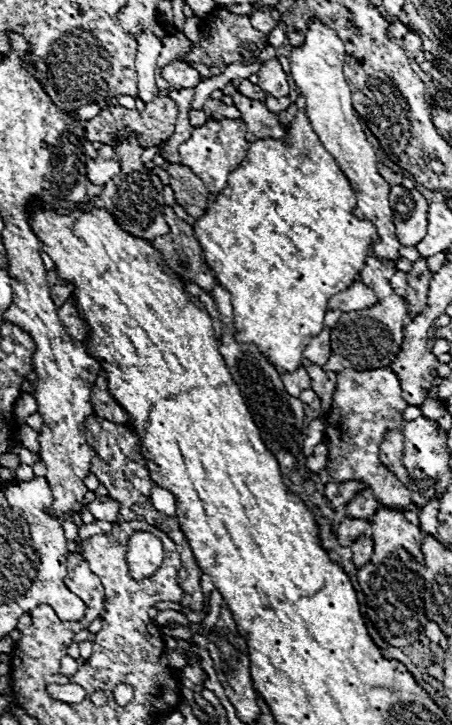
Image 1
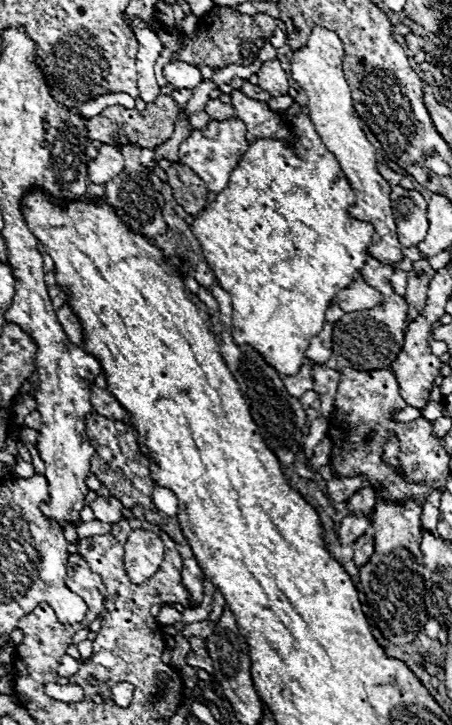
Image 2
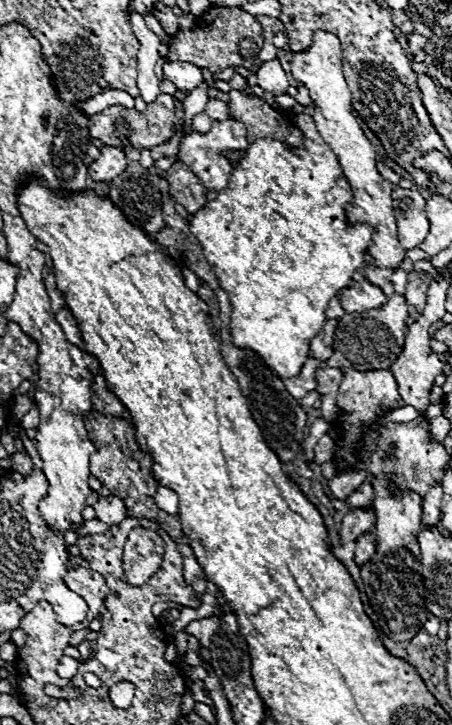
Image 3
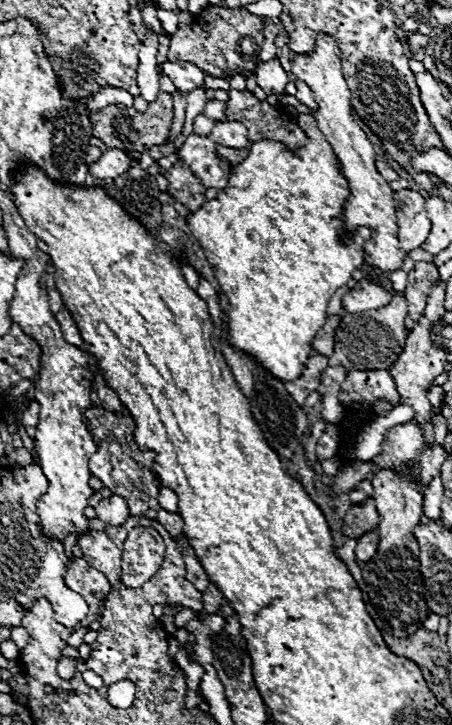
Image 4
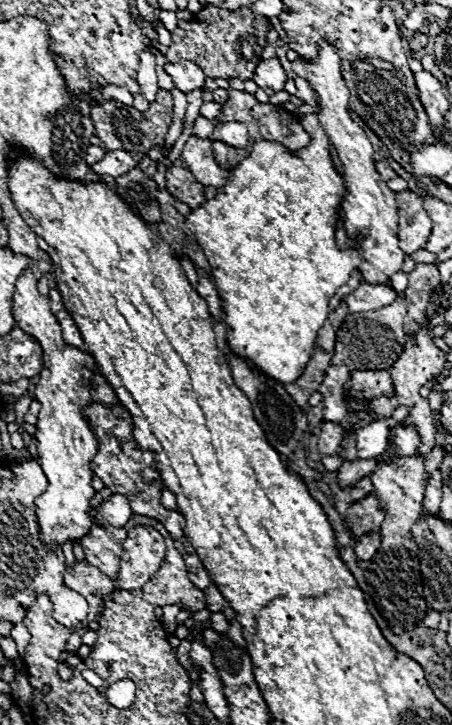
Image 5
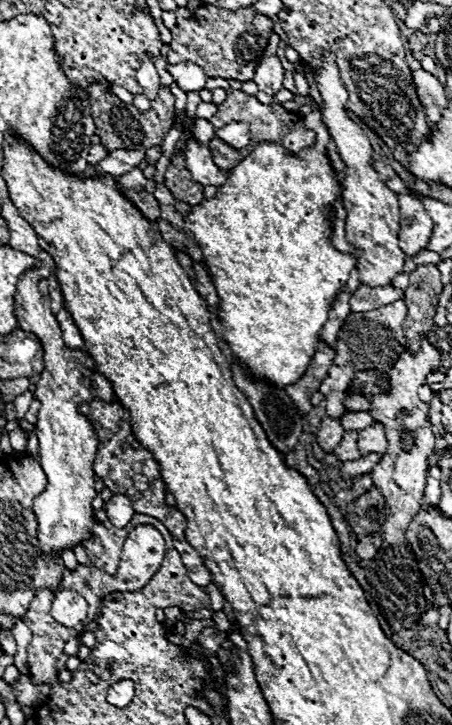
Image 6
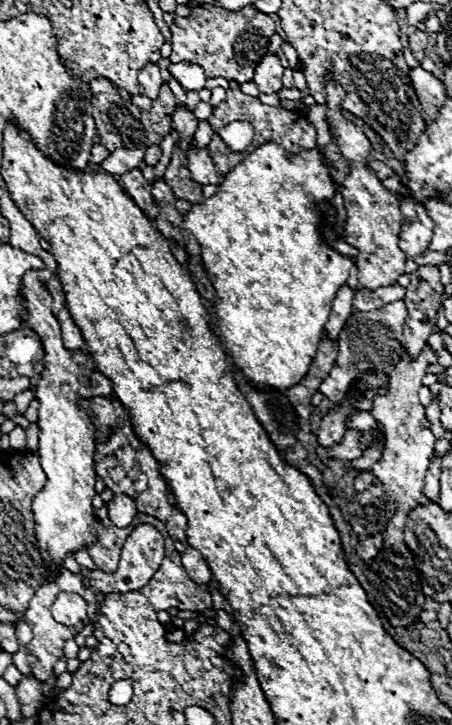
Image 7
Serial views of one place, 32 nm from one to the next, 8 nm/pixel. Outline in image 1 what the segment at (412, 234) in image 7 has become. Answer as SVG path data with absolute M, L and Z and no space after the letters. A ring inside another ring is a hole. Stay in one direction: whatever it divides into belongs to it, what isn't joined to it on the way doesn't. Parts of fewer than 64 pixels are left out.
M392 186L390 190L392 220L396 226L396 236L402 246L418 244L428 230L428 202L418 190L406 190L402 186Z

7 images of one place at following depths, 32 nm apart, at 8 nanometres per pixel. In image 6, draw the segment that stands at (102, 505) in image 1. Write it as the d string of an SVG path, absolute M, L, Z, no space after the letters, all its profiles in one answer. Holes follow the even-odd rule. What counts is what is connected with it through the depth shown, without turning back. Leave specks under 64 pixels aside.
M114 494L106 504L104 504L104 510L106 510L106 516L108 520L116 526L116 528L124 528L132 516L136 514L134 512L134 506L132 506L132 500L128 496L122 496L122 494Z

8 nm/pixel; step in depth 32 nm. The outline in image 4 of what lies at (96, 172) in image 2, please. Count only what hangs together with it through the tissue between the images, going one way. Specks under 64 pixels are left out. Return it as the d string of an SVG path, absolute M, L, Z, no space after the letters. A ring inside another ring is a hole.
M106 148L102 158L90 164L90 174L96 178L116 178L128 172L130 166L132 166L132 158L124 150Z

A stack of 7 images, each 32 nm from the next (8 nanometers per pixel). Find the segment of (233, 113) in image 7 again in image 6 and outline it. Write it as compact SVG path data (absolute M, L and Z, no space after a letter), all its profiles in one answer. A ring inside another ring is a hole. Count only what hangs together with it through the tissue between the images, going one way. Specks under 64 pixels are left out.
M228 88L228 98L218 106L218 112L216 112L216 116L214 116L214 122L216 122L216 120L218 120L218 122L242 120L242 122L248 122L250 130L252 130L252 144L250 144L248 148L240 150L240 152L234 152L234 154L238 154L238 158L236 158L236 156L224 158L224 152L222 152L222 150L214 150L214 152L212 152L214 164L216 164L220 170L224 170L224 172L232 170L232 168L242 160L242 156L248 156L248 154L254 150L254 146L260 144L260 142L276 142L276 144L282 144L286 150L296 152L296 150L310 148L310 146L314 144L314 140L316 140L316 134L304 126L302 114L288 112L288 110L284 110L280 104L272 104L272 106L260 104L254 96L248 96L248 94L244 94L242 90L232 90L232 88Z

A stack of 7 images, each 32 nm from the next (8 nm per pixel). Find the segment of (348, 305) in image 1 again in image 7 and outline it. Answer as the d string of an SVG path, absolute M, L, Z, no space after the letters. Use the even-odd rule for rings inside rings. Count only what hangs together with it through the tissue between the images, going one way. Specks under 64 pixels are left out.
M382 286L376 290L362 290L356 292L352 306L356 310L374 310L374 308L382 308L384 304L390 304L394 300L402 300L404 298L404 288L402 286Z

